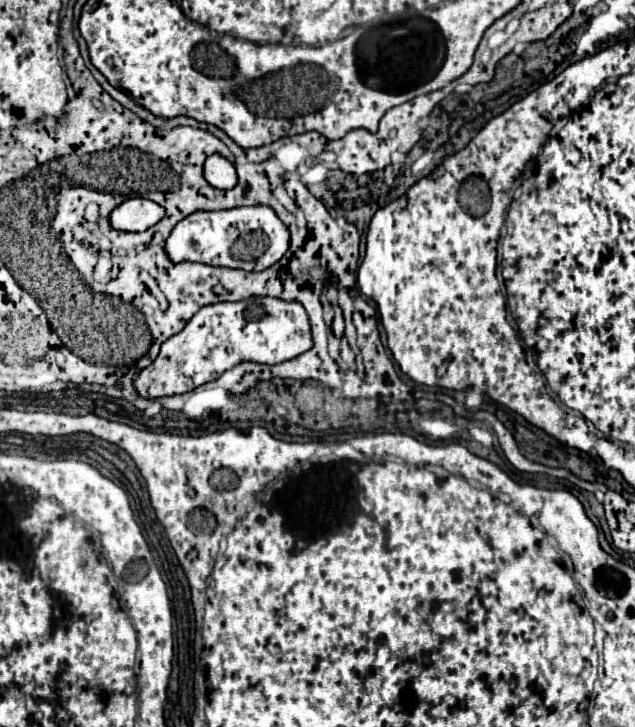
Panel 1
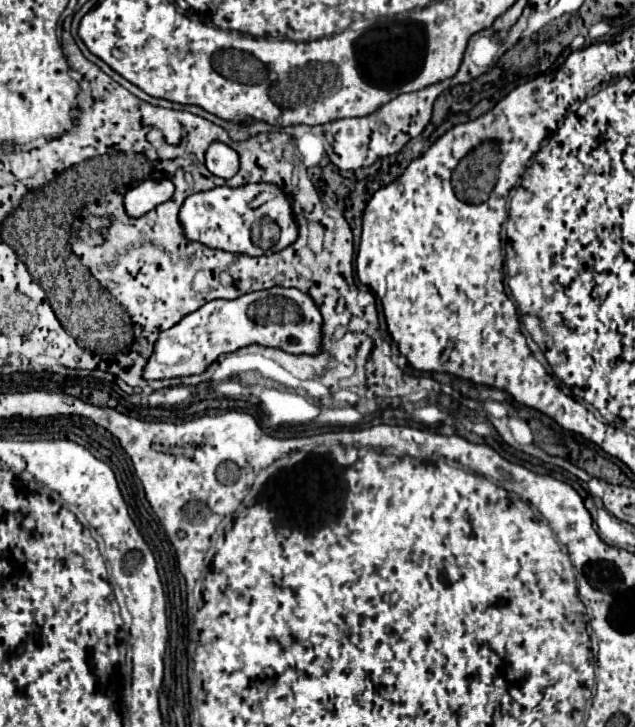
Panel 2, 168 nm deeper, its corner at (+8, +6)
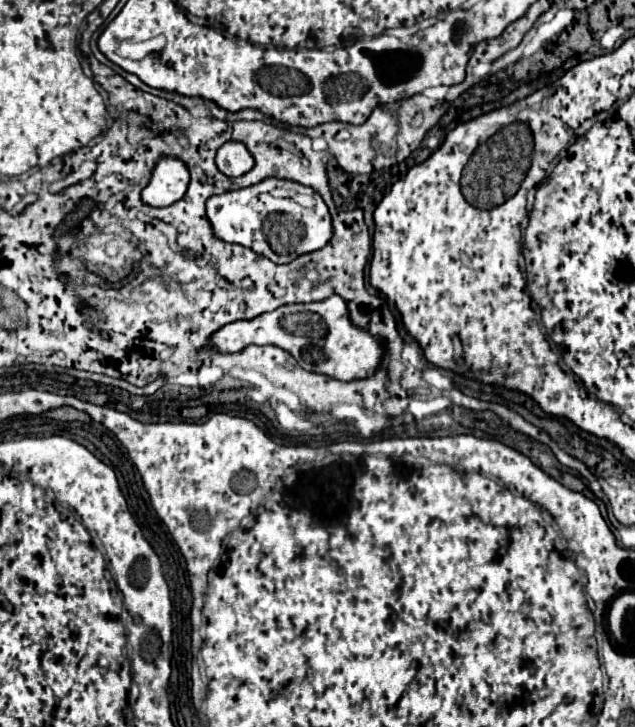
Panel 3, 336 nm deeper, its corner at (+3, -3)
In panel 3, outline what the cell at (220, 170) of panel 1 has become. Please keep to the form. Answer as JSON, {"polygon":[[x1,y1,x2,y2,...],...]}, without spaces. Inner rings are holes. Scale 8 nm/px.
{"polygon":[[227,141,217,151,217,167,227,177,241,177,247,171,251,171,253,165,255,165,255,159,243,143]]}

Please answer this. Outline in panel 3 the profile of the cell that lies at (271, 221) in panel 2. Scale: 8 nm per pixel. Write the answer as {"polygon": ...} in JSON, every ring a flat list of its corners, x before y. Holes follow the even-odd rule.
{"polygon":[[277,177,211,197,207,201,207,217,213,223,217,237,249,247,255,253,269,257,273,263,291,263,299,255,323,249,333,235,331,215,323,197,313,187],[267,217,269,221,275,221,269,223,269,239,263,233,263,223],[279,221,285,223,281,225]]}

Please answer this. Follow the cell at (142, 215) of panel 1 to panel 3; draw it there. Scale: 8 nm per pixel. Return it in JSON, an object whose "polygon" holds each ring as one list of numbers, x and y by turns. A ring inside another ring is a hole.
{"polygon":[[159,157,153,167,151,181,143,189,141,197,147,205,153,207,169,207,179,201,189,185,189,169,179,157]]}

